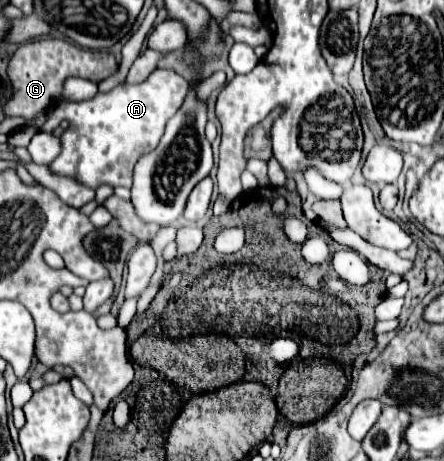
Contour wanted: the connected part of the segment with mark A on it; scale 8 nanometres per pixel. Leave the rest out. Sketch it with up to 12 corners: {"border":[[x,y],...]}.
{"border":[[157,68],[57,106],[71,126],[49,168],[129,188],[189,82]]}

